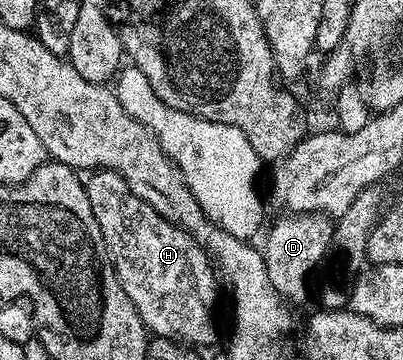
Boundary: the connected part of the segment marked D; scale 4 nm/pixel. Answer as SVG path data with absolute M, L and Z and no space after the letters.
M323 214L281 215L270 230L262 257L267 268L269 287L287 301L296 300L308 292L308 276L327 259L332 246L333 221Z

